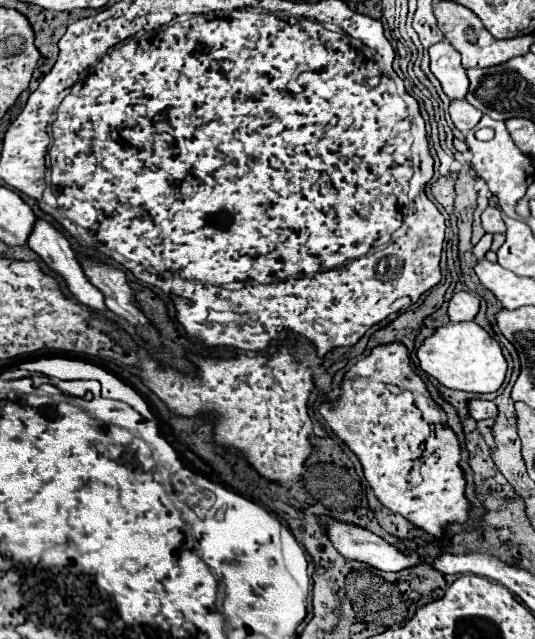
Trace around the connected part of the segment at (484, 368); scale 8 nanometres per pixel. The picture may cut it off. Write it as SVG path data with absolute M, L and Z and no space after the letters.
M475 321L447 323L439 327L429 339L423 341L417 351L417 359L427 375L435 377L445 387L459 391L495 393L503 385L507 373L507 361L499 343Z

